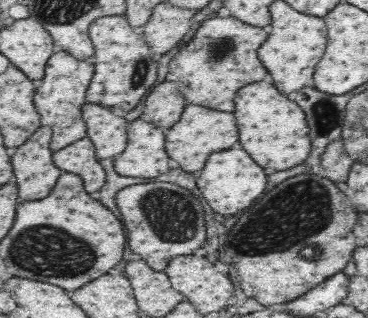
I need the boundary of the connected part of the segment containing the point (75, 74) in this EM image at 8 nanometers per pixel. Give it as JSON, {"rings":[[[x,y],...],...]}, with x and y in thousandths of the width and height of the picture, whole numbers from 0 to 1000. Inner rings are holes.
{"rings":[[[152,167],[136,176],[130,211],[125,211],[125,248],[103,277],[103,299],[92,305],[92,330],[98,349],[114,362],[114,393],[141,399],[141,437],[136,443],[136,469],[158,475],[182,456],[212,443],[215,437],[234,434],[234,384],[223,368],[223,330],[234,280],[245,267],[245,248],[255,236],[255,201],[234,192],[212,192],[201,179],[190,179],[190,167]],[[174,236],[174,242],[168,242]],[[158,311],[179,311],[185,318],[158,318]]]}

